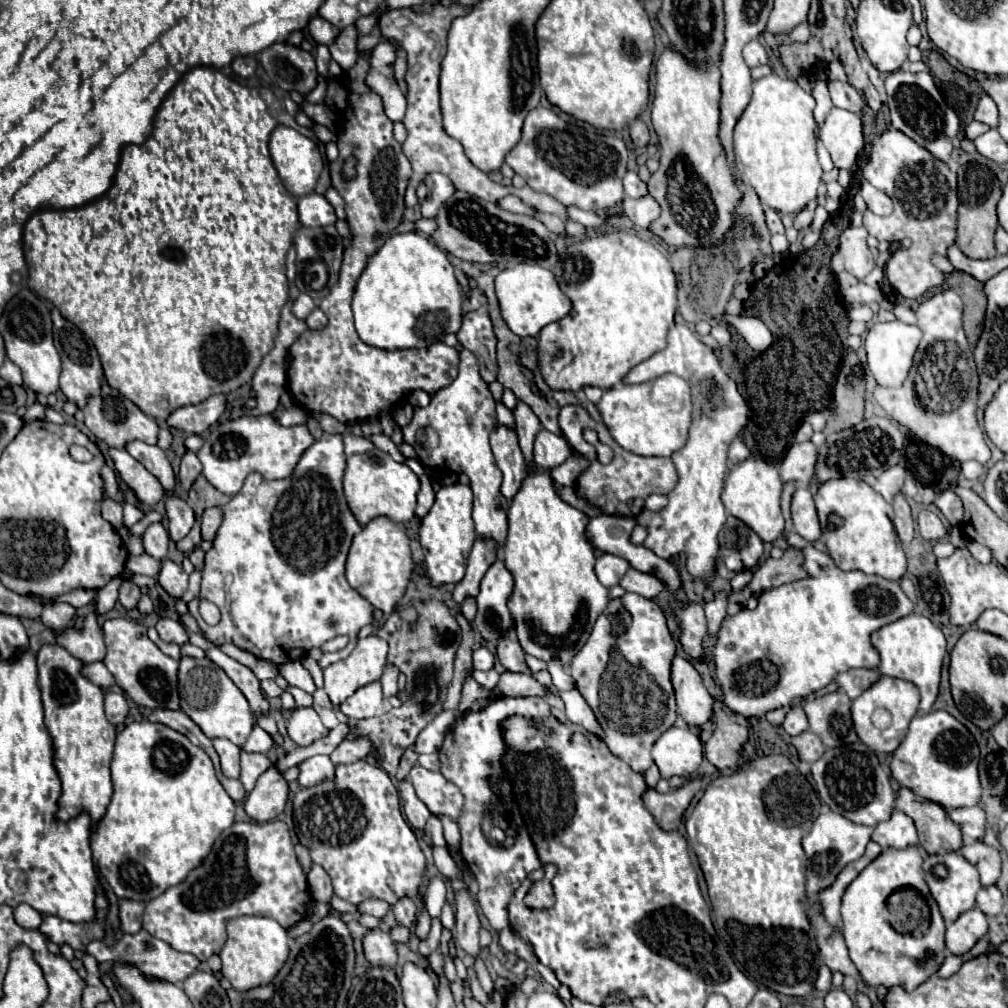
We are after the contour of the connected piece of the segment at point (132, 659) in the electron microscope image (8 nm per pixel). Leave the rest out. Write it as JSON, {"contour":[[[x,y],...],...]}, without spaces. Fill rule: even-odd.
{"contour":[[[113,618],[103,624],[107,656],[103,664],[113,674],[115,684],[139,706],[145,708],[167,708],[167,710],[181,710],[179,708],[179,694],[177,694],[177,668],[179,662],[171,656],[163,654],[149,638],[147,628],[135,620],[127,618]]]}

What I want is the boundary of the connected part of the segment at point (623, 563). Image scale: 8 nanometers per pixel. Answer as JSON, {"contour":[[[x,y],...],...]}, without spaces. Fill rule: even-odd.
{"contour":[[[601,554],[595,562],[595,574],[605,588],[619,584],[619,580],[623,578],[623,572],[627,572],[627,568],[629,568],[629,562],[615,554]]]}

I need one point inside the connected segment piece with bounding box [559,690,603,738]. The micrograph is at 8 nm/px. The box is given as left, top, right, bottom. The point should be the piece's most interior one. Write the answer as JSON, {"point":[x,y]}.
{"point":[577,710]}

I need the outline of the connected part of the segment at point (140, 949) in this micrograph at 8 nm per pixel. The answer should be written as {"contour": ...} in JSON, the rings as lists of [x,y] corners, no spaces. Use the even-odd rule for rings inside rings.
{"contour":[[[141,930],[137,934],[125,934],[121,936],[115,946],[107,946],[99,940],[93,940],[89,946],[87,946],[87,952],[101,964],[107,964],[107,962],[123,962],[123,964],[131,964],[135,968],[139,968],[139,972],[147,978],[155,978],[155,980],[163,980],[163,982],[171,982],[171,984],[179,984],[183,982],[187,976],[191,976],[197,966],[199,966],[199,960],[193,956],[193,954],[183,954],[183,952],[177,952],[173,950],[167,942],[163,940],[157,940],[153,938],[149,932]]]}

